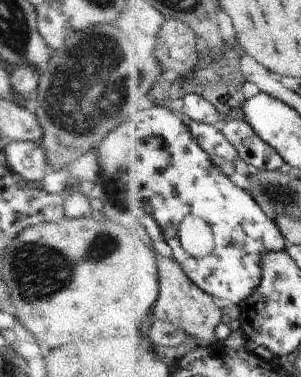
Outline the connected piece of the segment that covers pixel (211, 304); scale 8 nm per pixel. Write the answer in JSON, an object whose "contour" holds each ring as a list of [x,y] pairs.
{"contour":[[[163,246],[157,250],[157,256],[160,262],[160,296],[154,309],[154,319],[171,321],[191,337],[196,337],[202,346],[221,342],[217,330],[224,322],[224,310],[215,302],[214,296],[200,288]]]}

